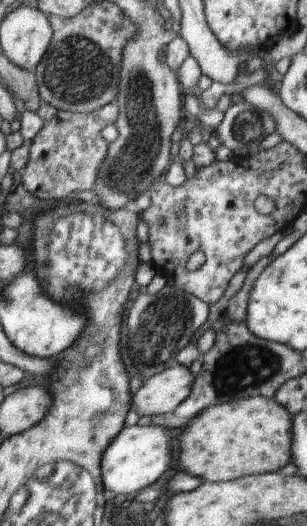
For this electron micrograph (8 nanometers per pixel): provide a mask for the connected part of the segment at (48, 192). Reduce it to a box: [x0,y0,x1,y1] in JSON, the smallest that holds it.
[21,101,119,202]

